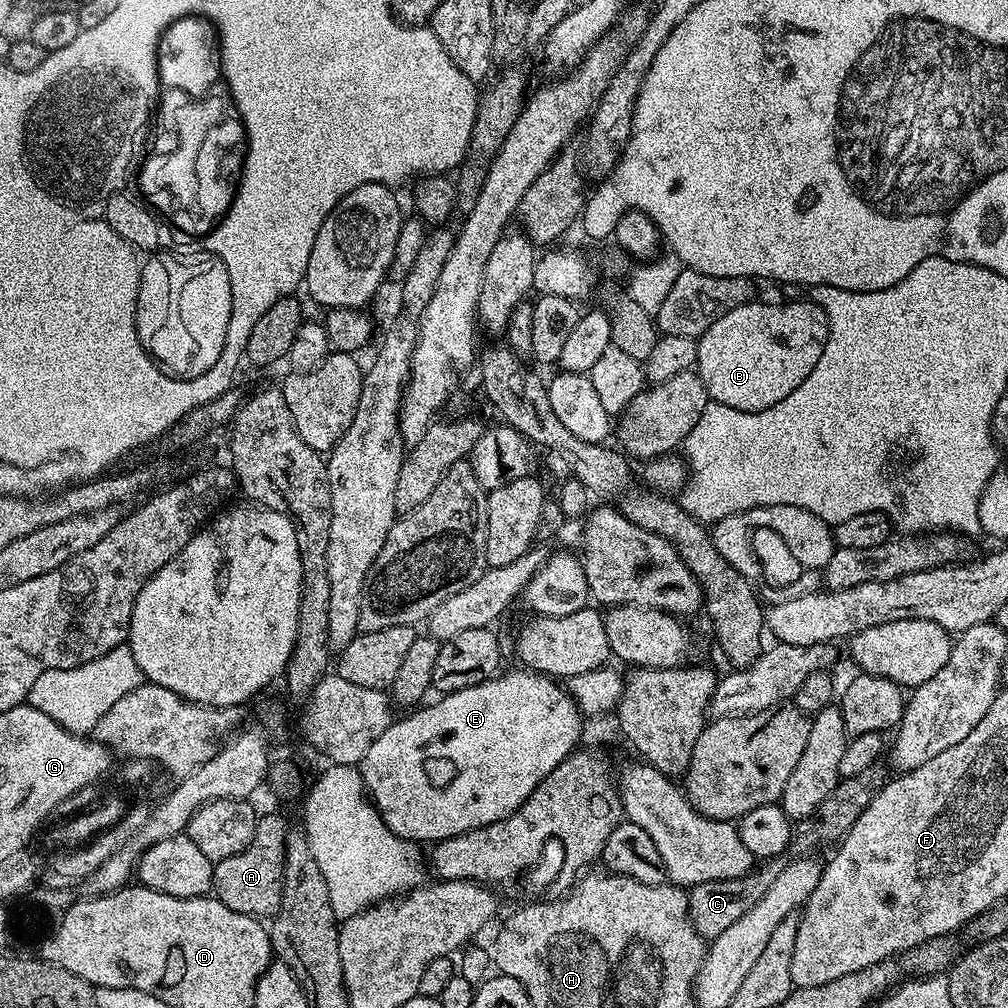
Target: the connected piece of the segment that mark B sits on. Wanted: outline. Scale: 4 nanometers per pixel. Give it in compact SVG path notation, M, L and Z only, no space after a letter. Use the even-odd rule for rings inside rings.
M811 299L780 304L753 302L722 314L696 340L694 370L702 378L709 401L743 412L766 410L790 390L806 382L806 374L818 366L828 341L828 315Z

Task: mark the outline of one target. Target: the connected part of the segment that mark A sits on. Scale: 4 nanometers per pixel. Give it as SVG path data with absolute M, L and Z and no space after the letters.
M272 812L269 816L261 815L256 821L254 838L250 838L250 846L246 846L244 852L234 854L234 858L215 861L212 870L212 892L216 899L230 906L230 910L238 914L257 918L275 916L282 902L286 838L289 831L290 825L278 813Z

